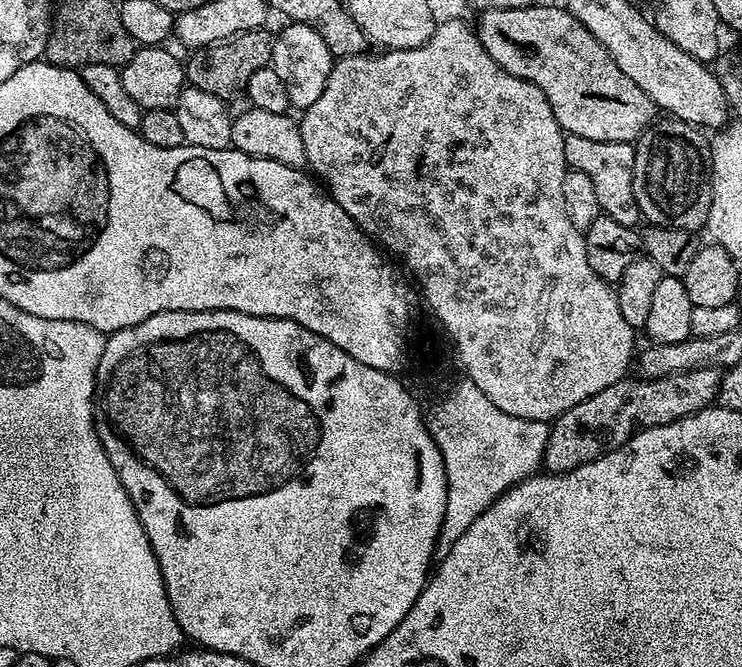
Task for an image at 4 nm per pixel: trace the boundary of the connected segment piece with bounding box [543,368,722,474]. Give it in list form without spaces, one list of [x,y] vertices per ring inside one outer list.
[[[695,368],[669,376],[625,378],[614,382],[614,386],[606,386],[606,390],[598,390],[594,398],[570,406],[566,414],[551,421],[543,467],[552,474],[569,472],[627,444],[628,439],[642,428],[662,426],[682,416],[696,415],[717,399],[721,375],[719,368]]]

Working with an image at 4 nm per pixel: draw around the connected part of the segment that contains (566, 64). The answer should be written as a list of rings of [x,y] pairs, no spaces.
[[[531,6],[524,9],[512,10],[490,10],[489,12],[479,13],[478,35],[482,46],[492,58],[504,70],[517,76],[520,80],[528,80],[542,94],[546,94],[546,102],[550,102],[550,110],[554,118],[558,118],[560,127],[564,129],[569,136],[581,136],[582,138],[594,138],[598,142],[622,142],[627,144],[635,141],[640,133],[657,119],[658,109],[656,104],[610,58],[610,54],[574,18],[567,7],[560,8],[538,8]]]

